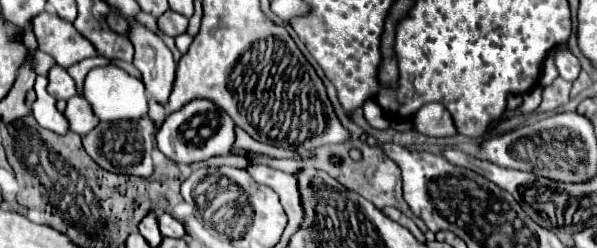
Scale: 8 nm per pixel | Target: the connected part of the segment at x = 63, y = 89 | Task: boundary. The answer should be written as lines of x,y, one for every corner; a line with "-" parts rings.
55,65
51,71
49,71
49,85
47,85
47,91
55,97
55,99
71,99
73,95
77,95
77,87
75,87
75,81
69,77
69,73

